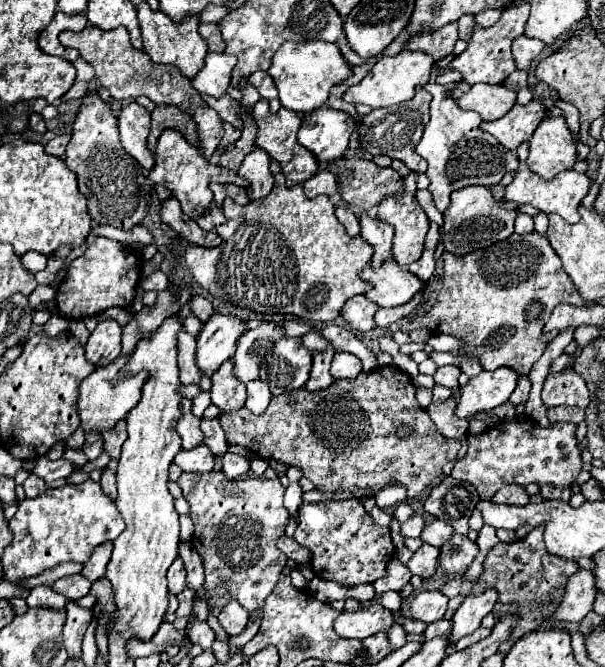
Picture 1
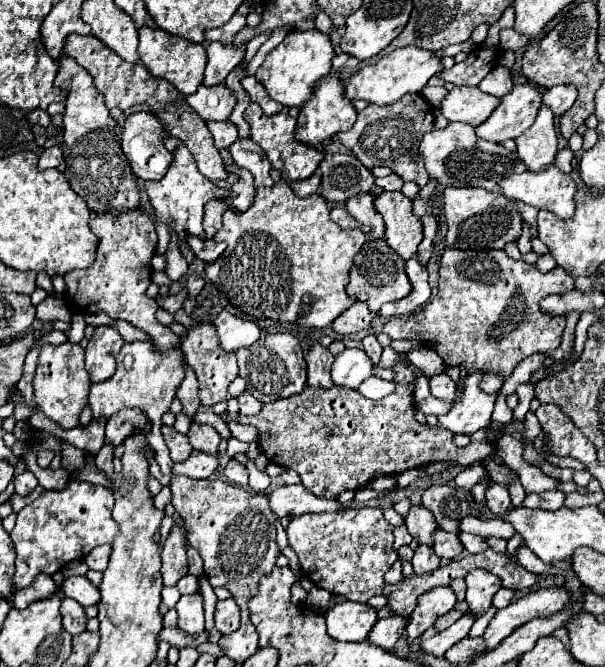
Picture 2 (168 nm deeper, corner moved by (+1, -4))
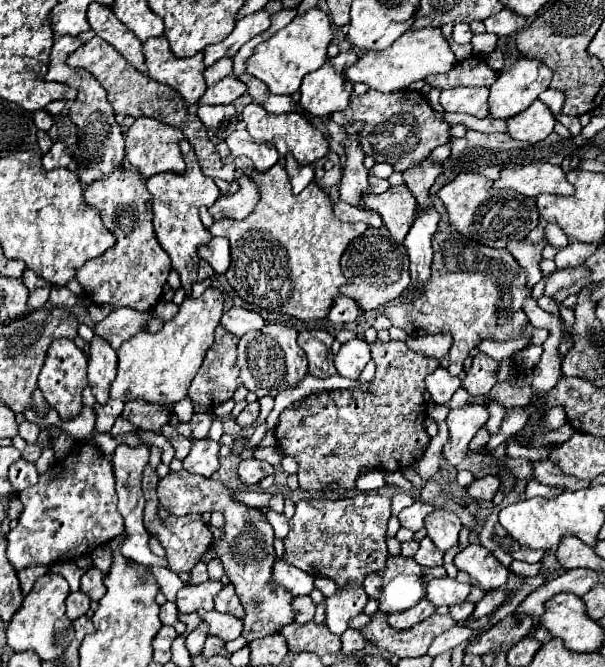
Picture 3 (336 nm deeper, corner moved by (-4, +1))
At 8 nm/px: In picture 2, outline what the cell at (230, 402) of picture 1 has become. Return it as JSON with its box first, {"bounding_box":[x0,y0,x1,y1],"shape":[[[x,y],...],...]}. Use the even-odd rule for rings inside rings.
{"bounding_box":[182,322,238,408],"shape":[[[210,322],[198,324],[194,326],[188,336],[182,342],[182,352],[184,352],[184,360],[186,364],[196,372],[198,378],[198,394],[200,394],[200,402],[208,408],[212,408],[214,404],[226,400],[228,396],[228,384],[238,376],[238,364],[236,364],[236,356],[232,352],[224,352],[218,344],[218,332]]]}

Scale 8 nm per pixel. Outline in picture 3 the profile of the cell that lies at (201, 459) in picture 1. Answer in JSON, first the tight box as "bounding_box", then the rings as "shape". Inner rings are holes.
{"bounding_box":[183,439,219,477],"shape":[[[211,439],[193,441],[191,453],[185,457],[183,467],[189,473],[211,477],[219,469],[219,443]]]}

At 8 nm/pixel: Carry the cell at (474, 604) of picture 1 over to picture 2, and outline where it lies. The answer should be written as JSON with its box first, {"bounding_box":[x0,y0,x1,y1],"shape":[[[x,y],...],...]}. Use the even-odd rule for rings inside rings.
{"bounding_box":[466,568,502,616],"shape":[[[480,568],[466,574],[466,584],[466,602],[470,606],[470,612],[474,612],[476,616],[484,614],[492,606],[492,596],[502,588],[498,576]]]}

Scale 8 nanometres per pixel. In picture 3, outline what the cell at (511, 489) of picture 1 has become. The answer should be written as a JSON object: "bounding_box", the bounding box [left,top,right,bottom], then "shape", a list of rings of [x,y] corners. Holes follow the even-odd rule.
{"bounding_box":[469,475,501,501],"shape":[[[487,475],[487,477],[475,479],[469,485],[469,495],[477,501],[493,501],[499,487],[501,487],[501,479],[497,475]]]}

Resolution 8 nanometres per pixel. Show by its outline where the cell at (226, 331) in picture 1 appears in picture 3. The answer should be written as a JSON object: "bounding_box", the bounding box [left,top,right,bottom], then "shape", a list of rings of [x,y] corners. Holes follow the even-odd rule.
{"bounding_box":[221,307,265,337],"shape":[[[231,307],[229,311],[223,313],[221,325],[223,325],[231,335],[243,337],[243,335],[245,335],[247,331],[251,331],[251,329],[259,331],[259,329],[265,325],[265,321],[263,321],[263,317],[261,317],[259,313],[247,311],[247,309],[243,309],[243,307]]]}

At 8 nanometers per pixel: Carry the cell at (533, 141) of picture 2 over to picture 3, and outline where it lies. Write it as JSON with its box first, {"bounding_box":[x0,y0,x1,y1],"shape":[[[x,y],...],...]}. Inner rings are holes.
{"bounding_box":[507,99,555,143],"shape":[[[537,99],[529,109],[519,113],[517,117],[511,117],[511,121],[507,121],[507,127],[507,133],[513,139],[525,143],[539,143],[553,133],[555,117],[551,115],[549,107]]]}

